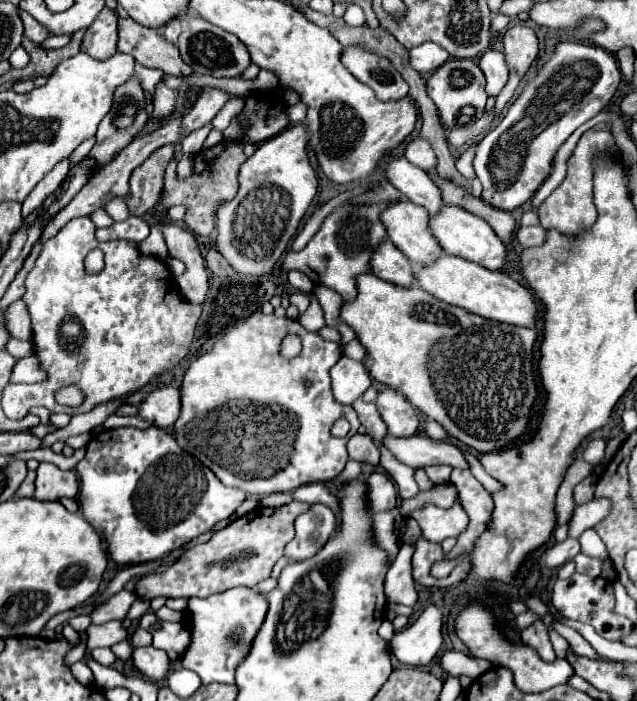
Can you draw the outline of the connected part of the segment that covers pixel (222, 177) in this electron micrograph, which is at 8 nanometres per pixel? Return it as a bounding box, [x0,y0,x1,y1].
[162,140,246,236]

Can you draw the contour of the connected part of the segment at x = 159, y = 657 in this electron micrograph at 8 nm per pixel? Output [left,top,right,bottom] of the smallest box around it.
[132,646,170,682]

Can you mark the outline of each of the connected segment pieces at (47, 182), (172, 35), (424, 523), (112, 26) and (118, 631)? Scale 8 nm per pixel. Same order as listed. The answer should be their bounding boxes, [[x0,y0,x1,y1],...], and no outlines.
[[22,156,70,217],[164,18,180,44],[410,498,468,544],[80,8,118,60],[86,622,128,652]]

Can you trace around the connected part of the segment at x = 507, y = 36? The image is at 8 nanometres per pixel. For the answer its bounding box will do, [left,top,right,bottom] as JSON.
[504,24,538,76]

